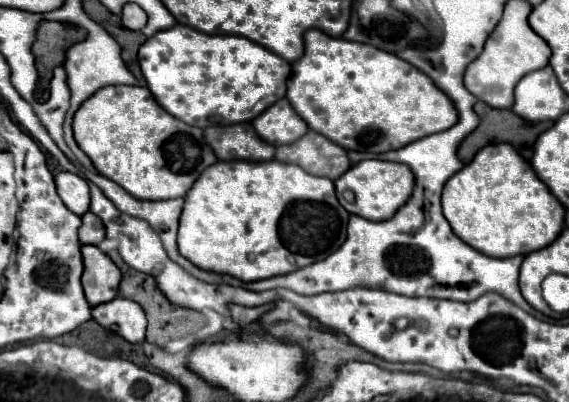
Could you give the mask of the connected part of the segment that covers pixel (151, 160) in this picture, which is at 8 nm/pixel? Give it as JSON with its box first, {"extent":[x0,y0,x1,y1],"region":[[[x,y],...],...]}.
{"extent":[74,87,216,199],"region":[[[104,87],[74,115],[74,139],[94,167],[136,199],[184,197],[200,173],[216,163],[200,127],[186,125],[166,113],[148,87]]]}

